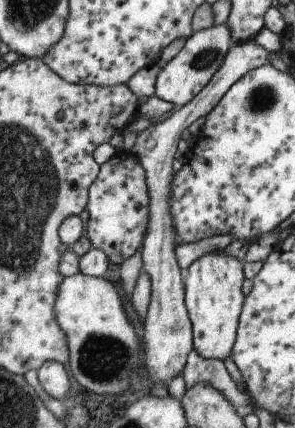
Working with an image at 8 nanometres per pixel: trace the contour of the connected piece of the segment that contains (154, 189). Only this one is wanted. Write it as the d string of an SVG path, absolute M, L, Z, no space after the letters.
M254 39L232 45L224 56L221 66L199 93L181 108L170 112L161 123L153 124L141 131L136 136L134 144L129 147L128 151L139 161L144 171L147 190L148 219L140 254L143 261L142 270L151 281L151 298L143 319L143 353L145 353L143 369L147 373L145 385L148 388L153 383L163 383L168 386L169 381L182 371L187 354L193 347L193 329L185 310L182 274L174 255L175 229L173 227L175 225L173 225L173 215L169 213L169 205L171 205L169 185L174 175L172 162L178 140L182 131L188 129L199 117L207 115L225 95L227 89L247 71L261 65L270 65L271 61L267 57L269 53L261 45L257 45Z

